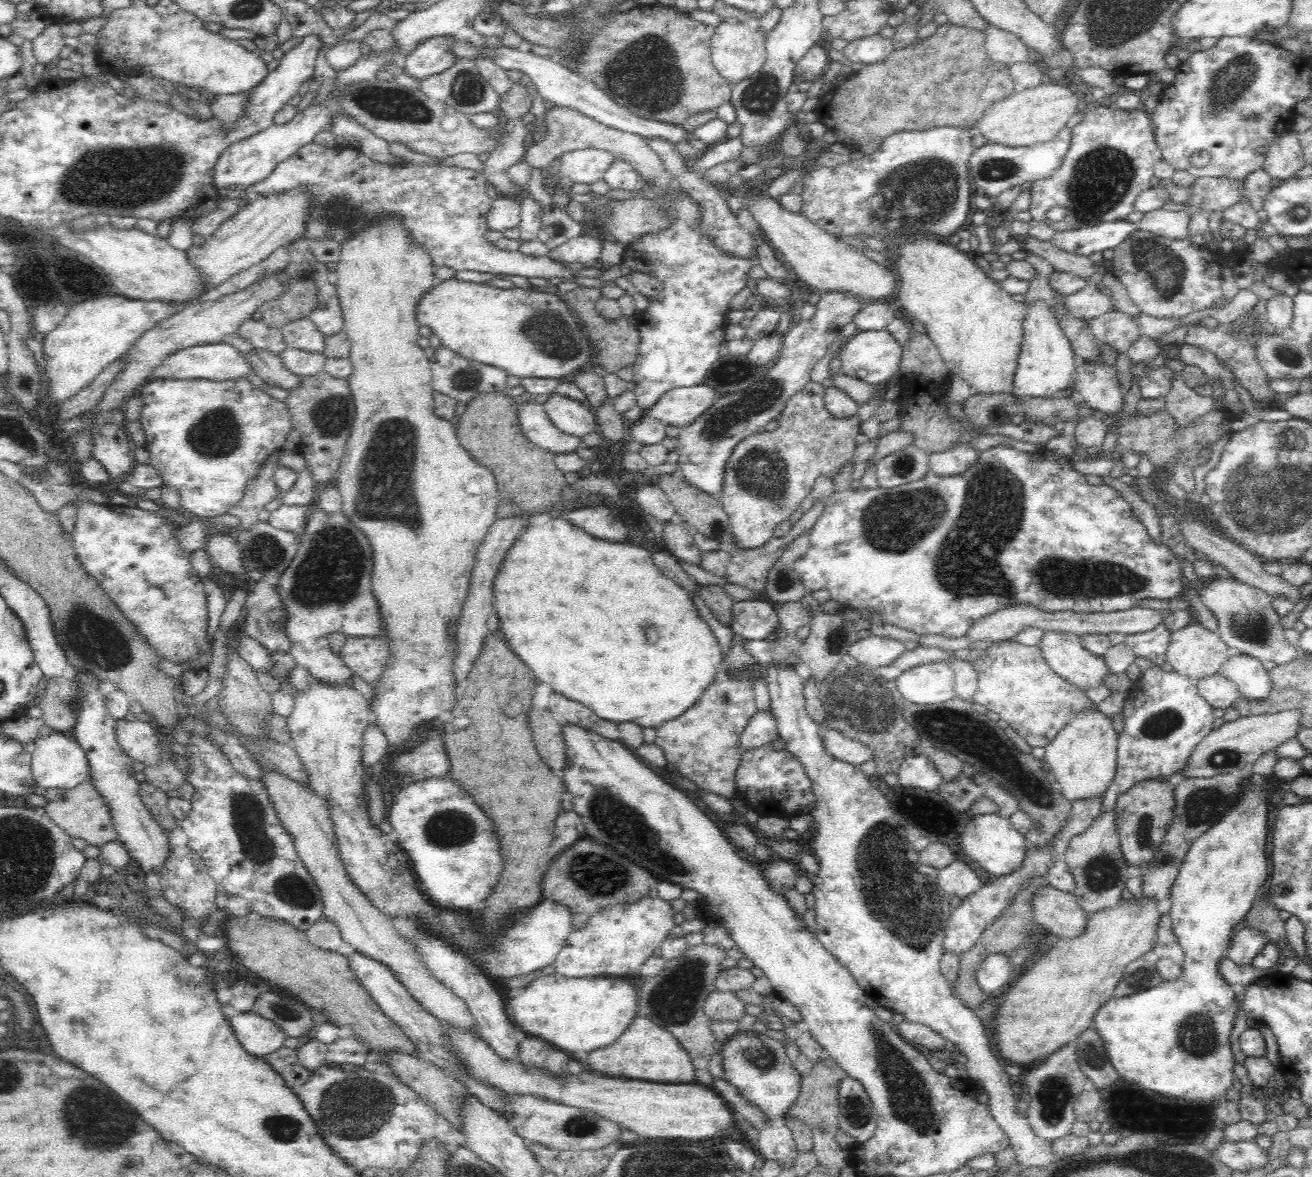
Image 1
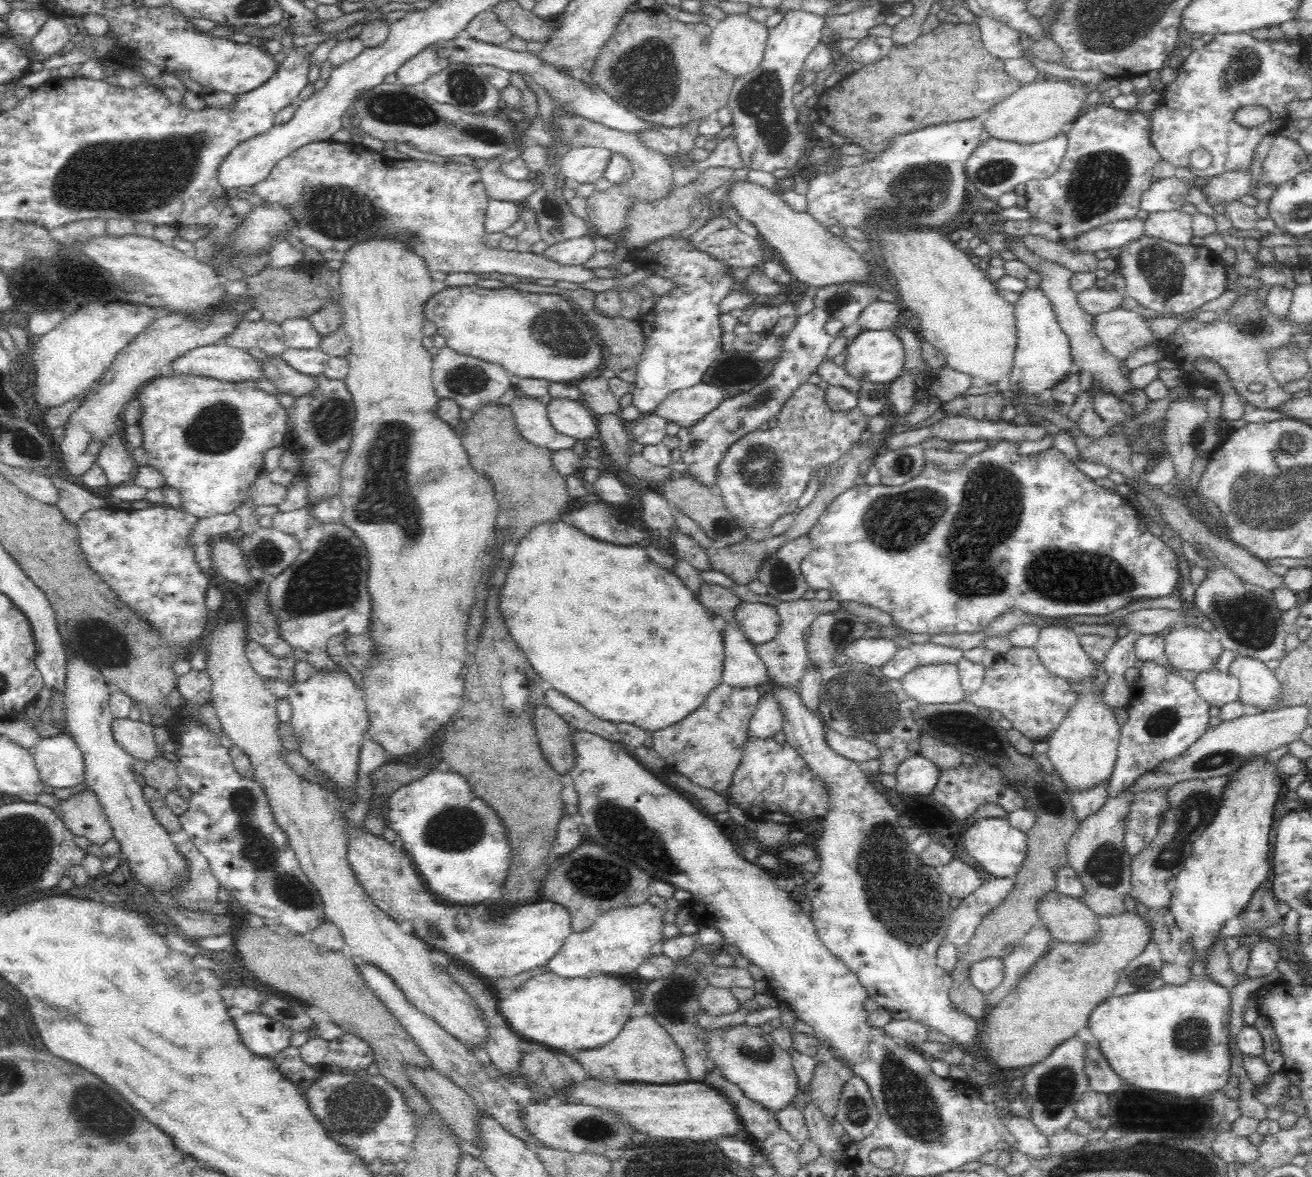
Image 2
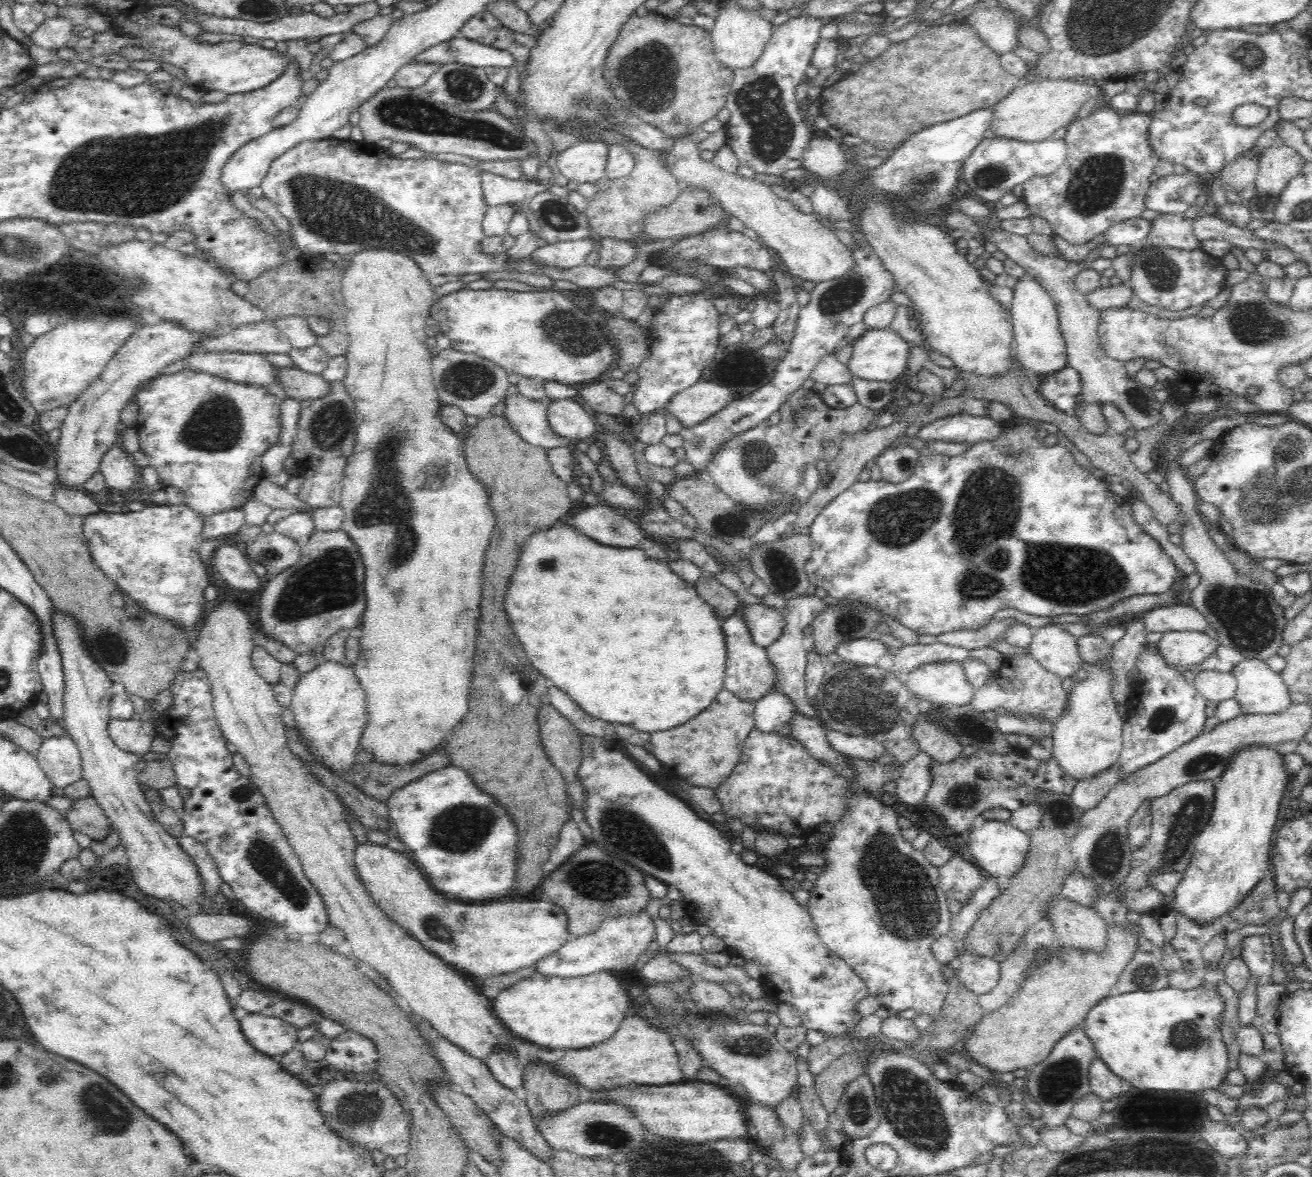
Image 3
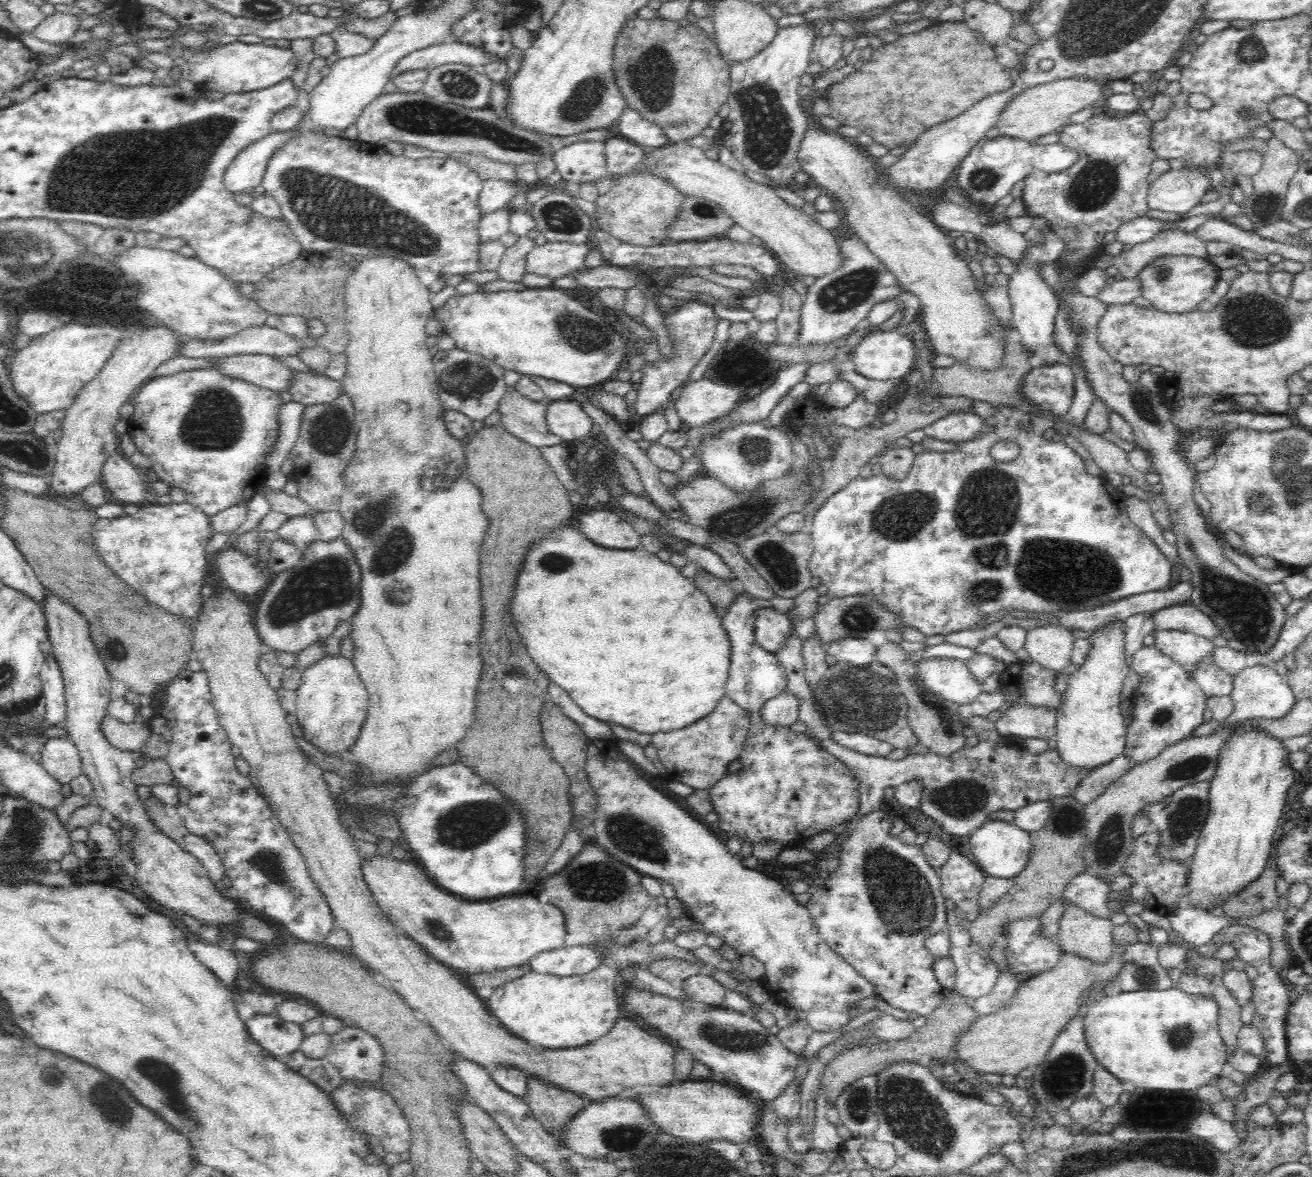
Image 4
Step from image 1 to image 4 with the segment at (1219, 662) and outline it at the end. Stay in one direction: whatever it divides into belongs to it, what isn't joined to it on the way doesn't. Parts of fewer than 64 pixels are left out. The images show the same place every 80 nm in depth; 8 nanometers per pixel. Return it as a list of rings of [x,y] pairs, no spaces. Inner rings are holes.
[[[1159,630],[1155,632],[1155,647],[1178,666],[1199,664],[1210,657],[1214,643],[1209,638],[1188,631]]]

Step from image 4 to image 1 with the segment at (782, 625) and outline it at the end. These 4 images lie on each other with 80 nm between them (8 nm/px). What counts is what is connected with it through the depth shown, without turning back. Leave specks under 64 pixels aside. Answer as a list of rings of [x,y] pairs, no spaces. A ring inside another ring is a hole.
[[[758,599],[734,601],[732,616],[730,628],[743,641],[767,640],[779,622],[773,605]]]

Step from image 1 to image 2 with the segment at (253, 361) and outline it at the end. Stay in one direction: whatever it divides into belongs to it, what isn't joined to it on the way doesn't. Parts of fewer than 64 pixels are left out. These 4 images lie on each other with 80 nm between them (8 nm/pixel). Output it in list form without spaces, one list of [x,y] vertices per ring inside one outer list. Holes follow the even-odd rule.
[[[269,356],[266,362],[259,362],[262,365],[262,378],[271,382],[280,392],[296,397],[316,388],[314,377],[306,376],[306,374],[292,369],[280,357]]]

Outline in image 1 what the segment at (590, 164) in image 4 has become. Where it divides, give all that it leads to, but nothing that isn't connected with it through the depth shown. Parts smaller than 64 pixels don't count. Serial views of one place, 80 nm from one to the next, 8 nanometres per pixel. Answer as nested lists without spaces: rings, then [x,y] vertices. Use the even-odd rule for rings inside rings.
[[[598,149],[573,150],[560,157],[559,172],[574,184],[592,184],[605,177],[615,158]]]

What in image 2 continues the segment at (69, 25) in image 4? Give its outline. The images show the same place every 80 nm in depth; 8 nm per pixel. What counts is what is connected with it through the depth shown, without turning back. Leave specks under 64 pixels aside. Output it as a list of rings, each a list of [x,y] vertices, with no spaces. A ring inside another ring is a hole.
[[[60,16],[50,17],[40,32],[32,39],[34,52],[48,60],[51,56],[62,54],[63,46],[69,41],[70,34],[66,23]]]

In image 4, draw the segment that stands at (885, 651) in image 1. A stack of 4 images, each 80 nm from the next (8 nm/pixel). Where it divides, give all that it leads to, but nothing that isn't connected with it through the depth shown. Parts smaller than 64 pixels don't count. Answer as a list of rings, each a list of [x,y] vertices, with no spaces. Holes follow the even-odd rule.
[[[866,638],[837,640],[828,645],[825,651],[835,656],[838,661],[852,666],[866,666],[876,662],[877,647]]]

